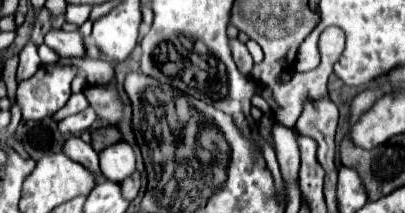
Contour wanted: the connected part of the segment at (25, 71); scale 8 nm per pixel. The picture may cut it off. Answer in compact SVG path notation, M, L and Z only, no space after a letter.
M28 42L20 50L20 64L18 64L18 72L16 72L16 80L18 82L28 80L40 68L40 58L38 58L36 50L38 50L38 46L34 46L34 42Z

